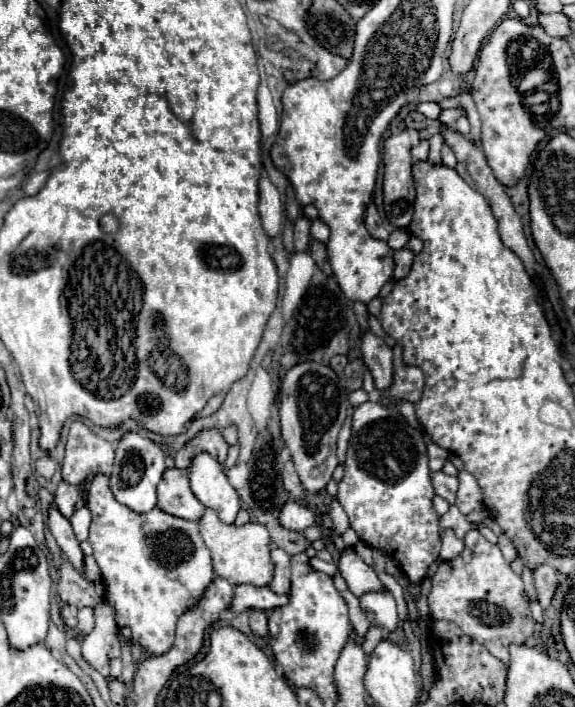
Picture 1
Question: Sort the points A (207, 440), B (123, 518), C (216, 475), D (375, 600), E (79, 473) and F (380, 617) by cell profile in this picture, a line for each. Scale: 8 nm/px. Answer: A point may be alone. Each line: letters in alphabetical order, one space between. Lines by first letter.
A
B
C
D F
E

